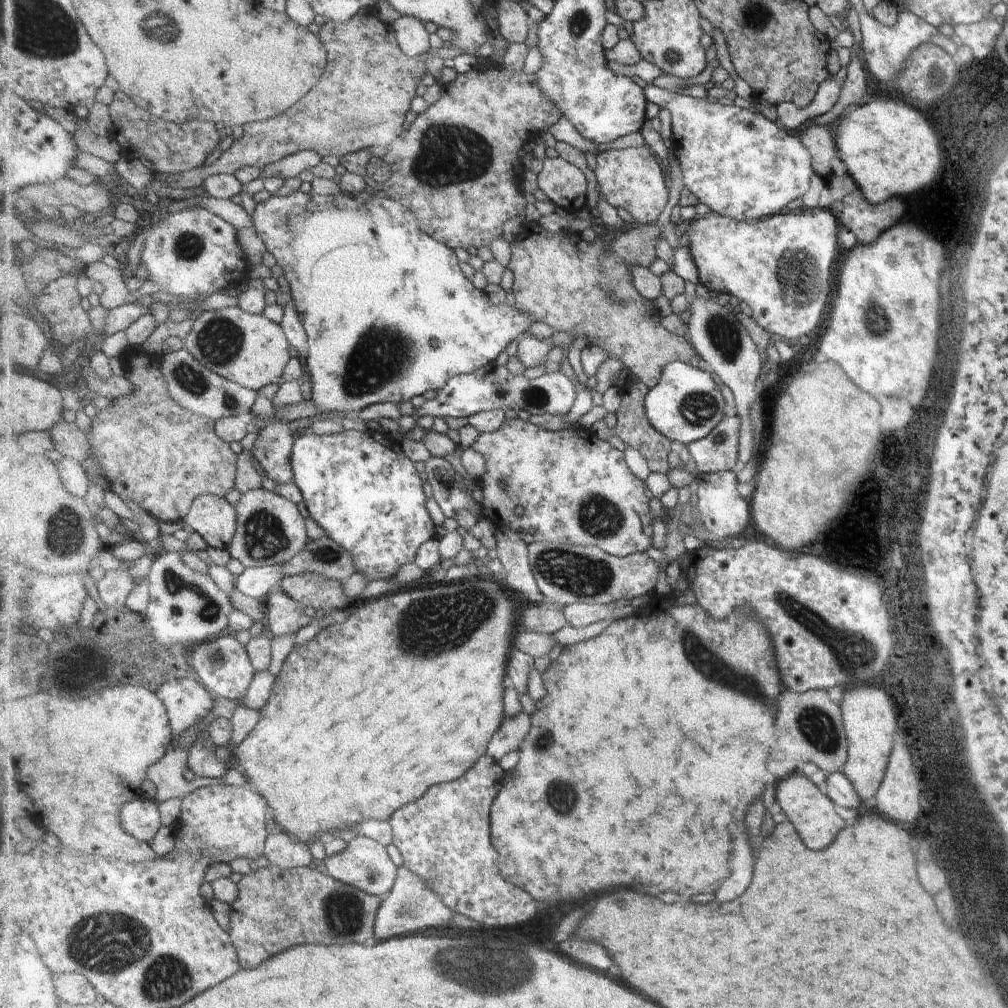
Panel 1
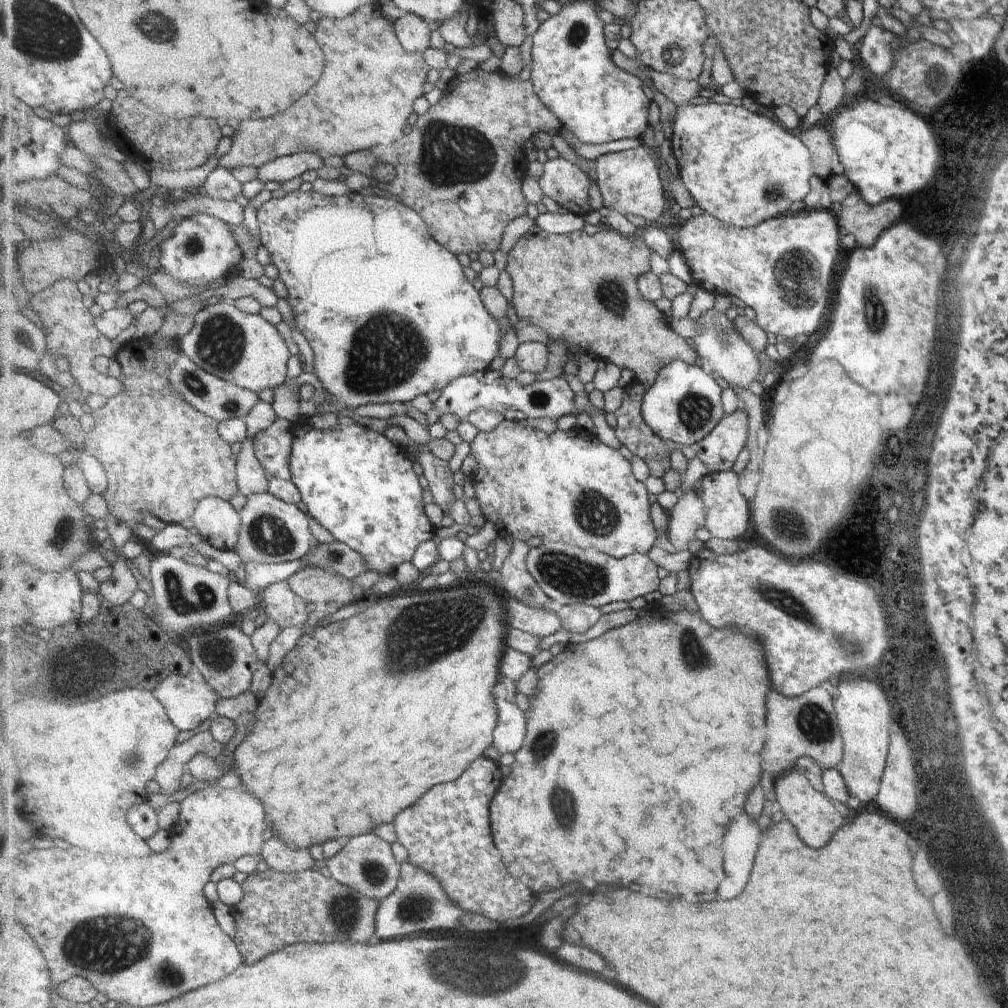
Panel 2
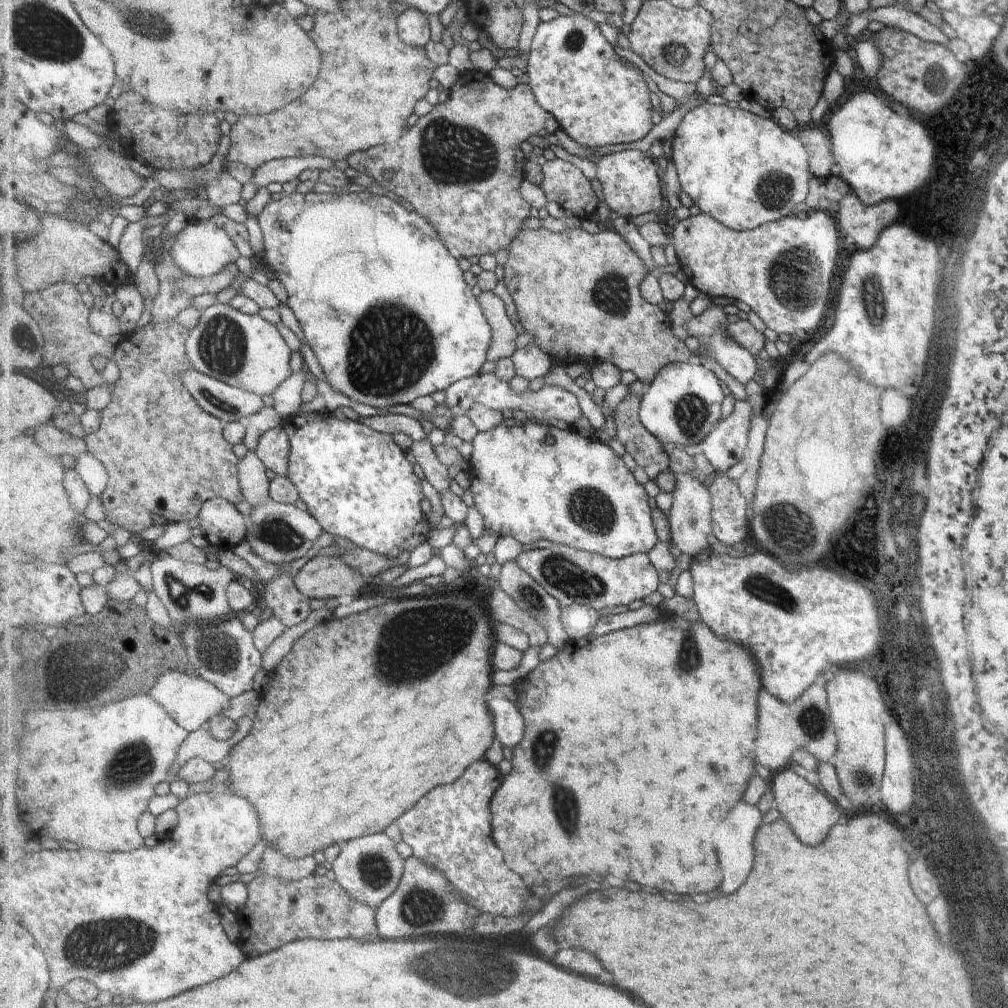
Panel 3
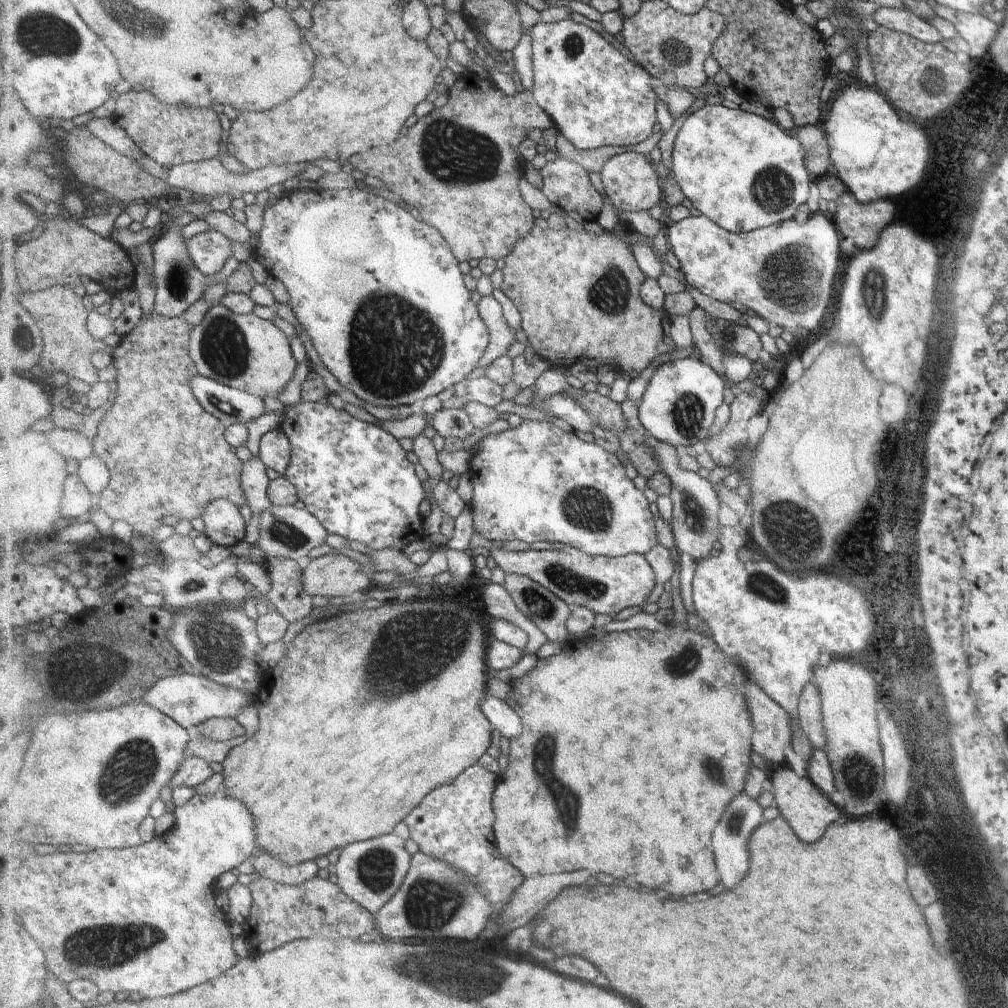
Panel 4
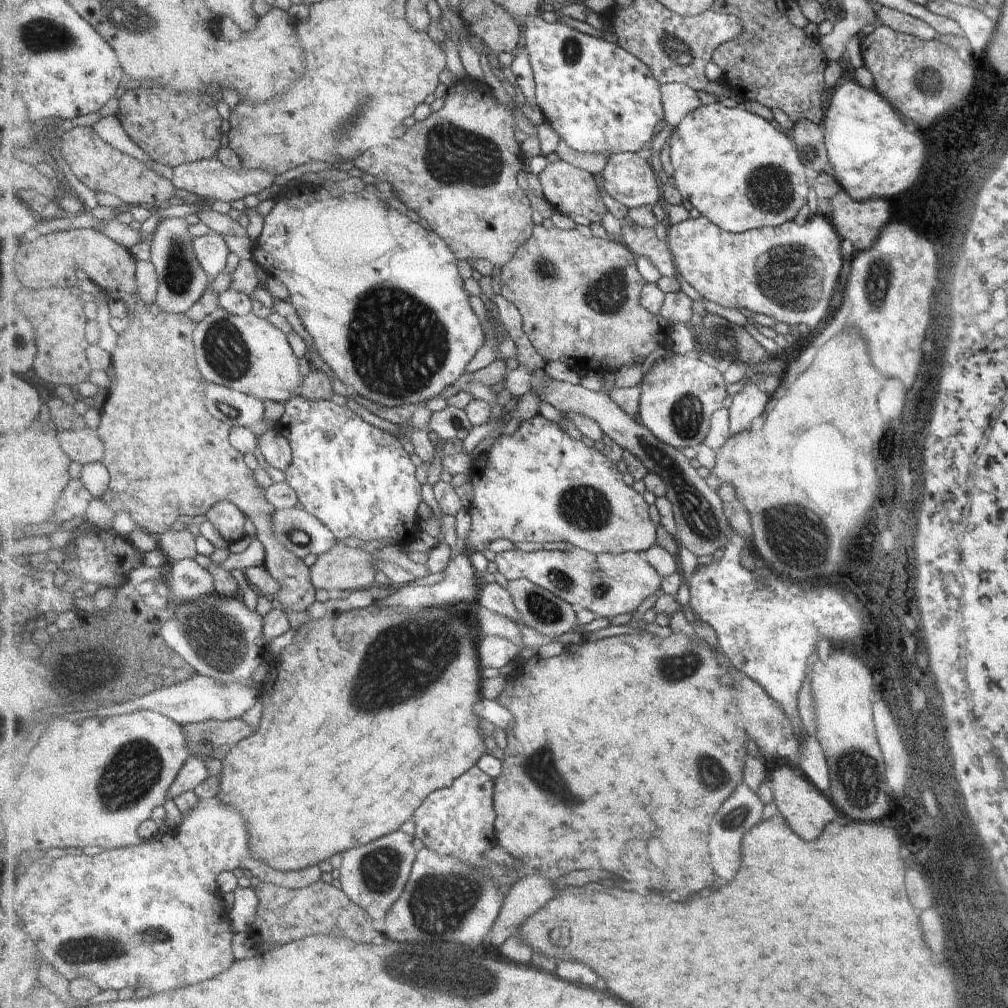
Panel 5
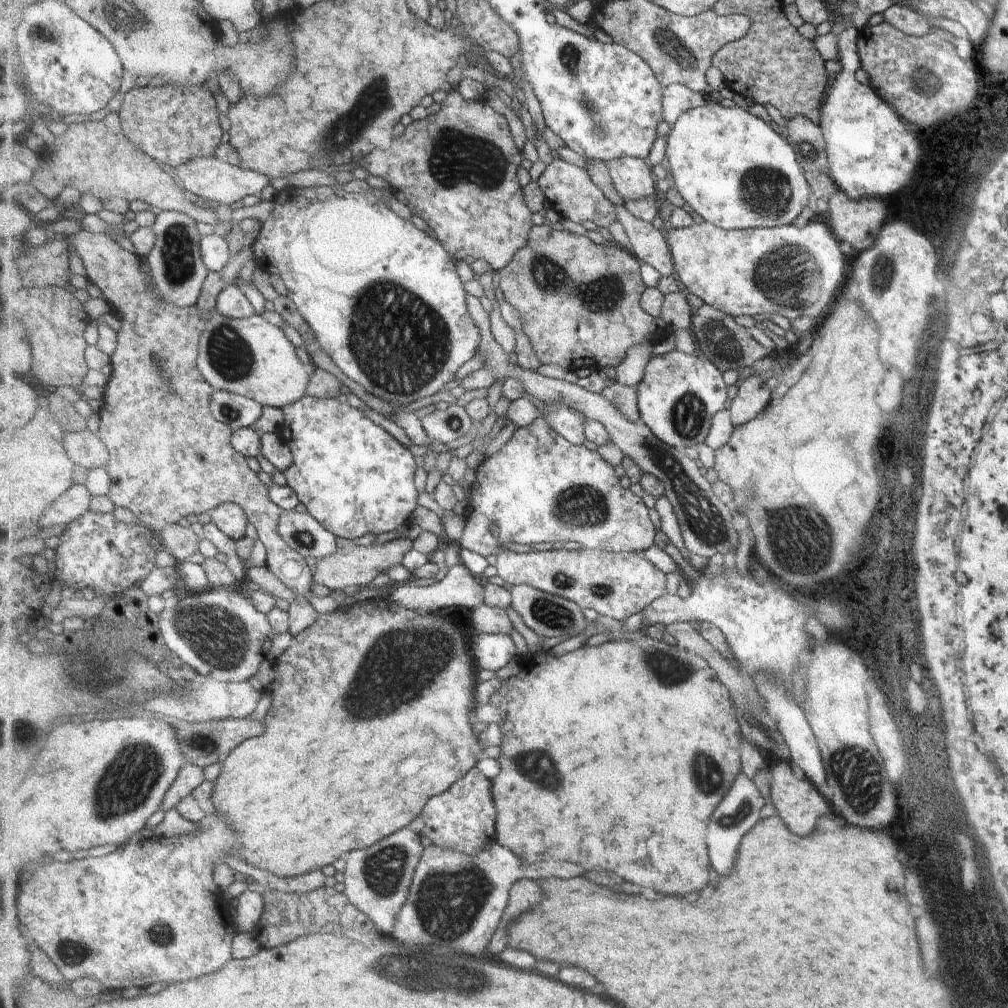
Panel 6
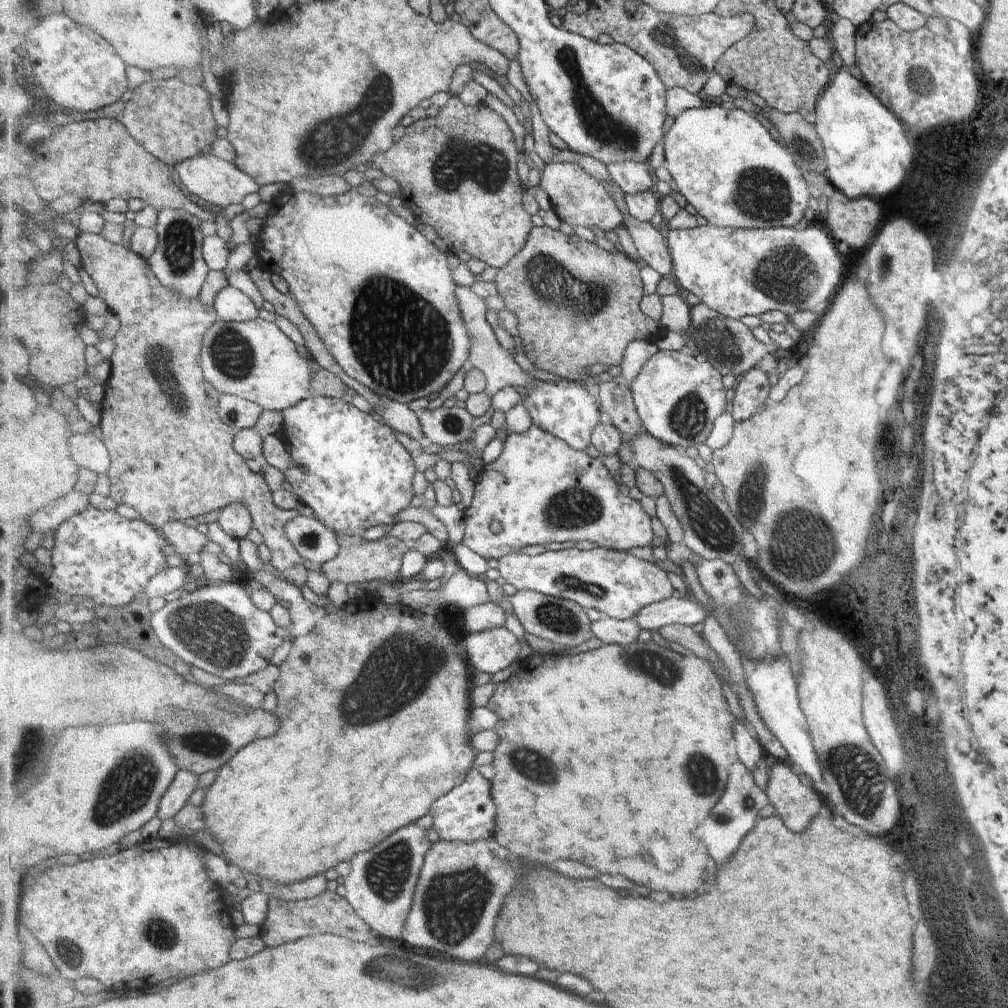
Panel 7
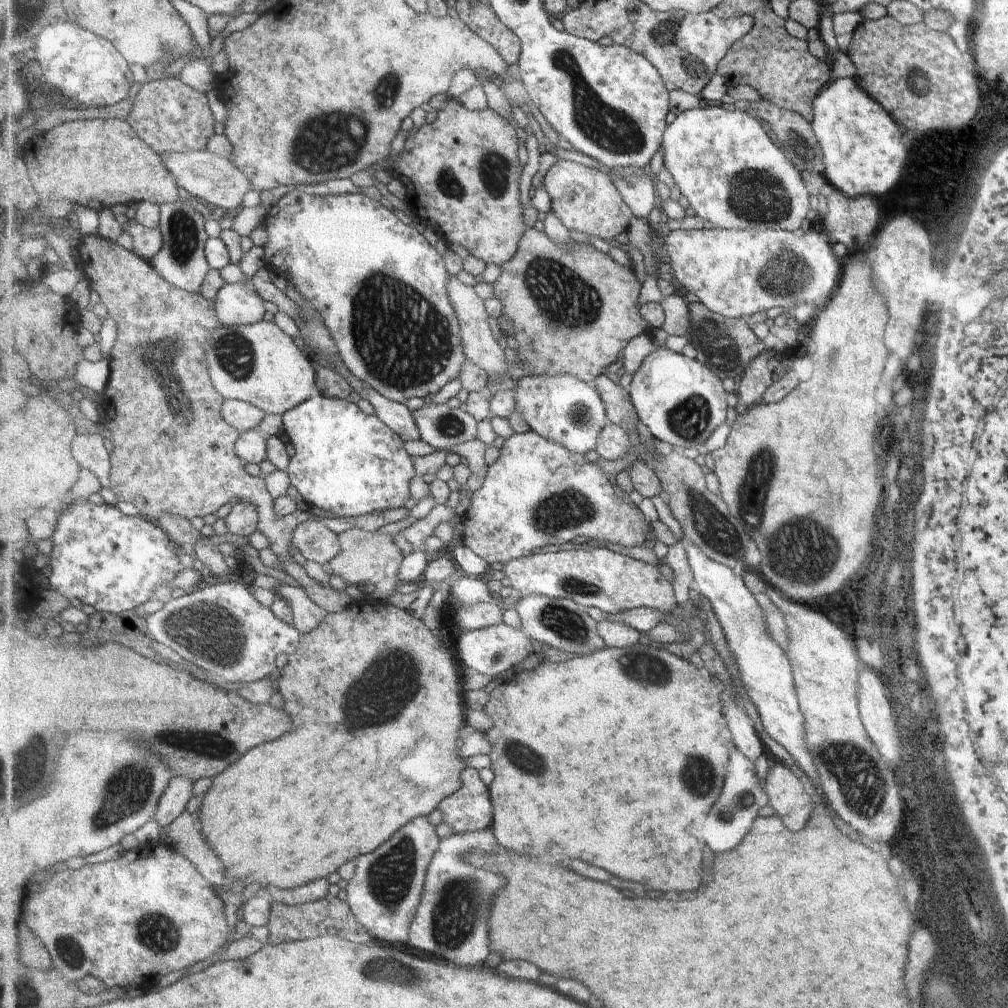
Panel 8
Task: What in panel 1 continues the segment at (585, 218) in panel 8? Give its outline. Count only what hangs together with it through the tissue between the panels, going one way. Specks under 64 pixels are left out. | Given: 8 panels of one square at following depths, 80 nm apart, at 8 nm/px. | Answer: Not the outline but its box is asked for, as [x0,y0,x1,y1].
[538,156,585,213]

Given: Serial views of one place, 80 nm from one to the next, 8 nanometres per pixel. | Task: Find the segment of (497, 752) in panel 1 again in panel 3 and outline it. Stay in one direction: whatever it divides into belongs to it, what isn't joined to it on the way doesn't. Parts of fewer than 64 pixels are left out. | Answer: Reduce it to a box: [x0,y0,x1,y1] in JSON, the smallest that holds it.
[486,696,526,747]

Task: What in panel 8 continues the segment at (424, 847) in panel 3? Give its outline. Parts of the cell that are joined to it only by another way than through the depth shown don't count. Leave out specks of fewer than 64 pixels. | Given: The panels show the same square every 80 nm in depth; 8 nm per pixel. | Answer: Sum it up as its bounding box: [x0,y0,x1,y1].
[438,767,494,835]

